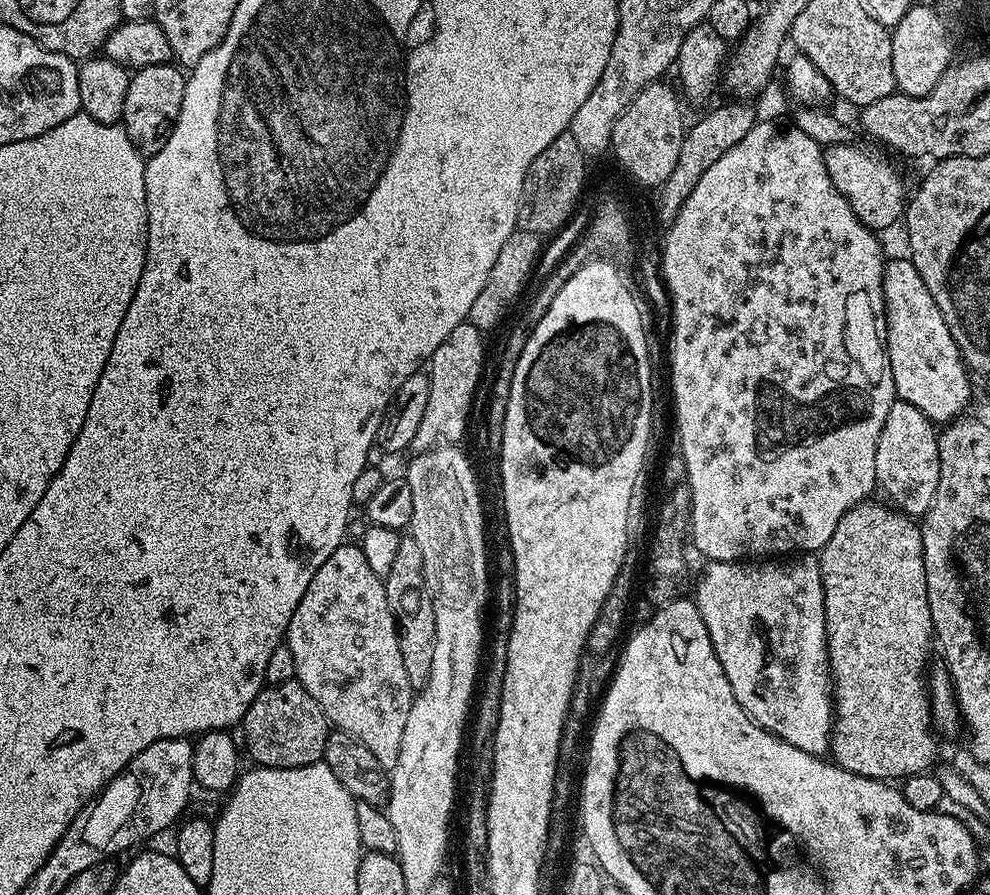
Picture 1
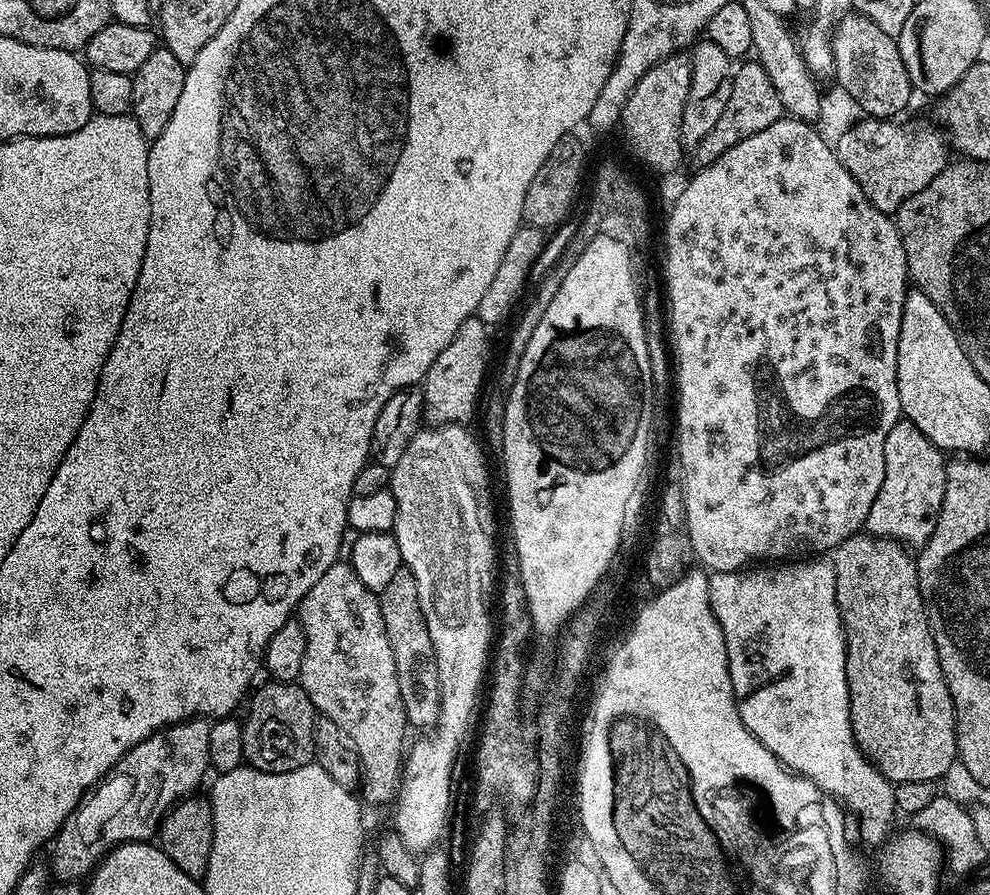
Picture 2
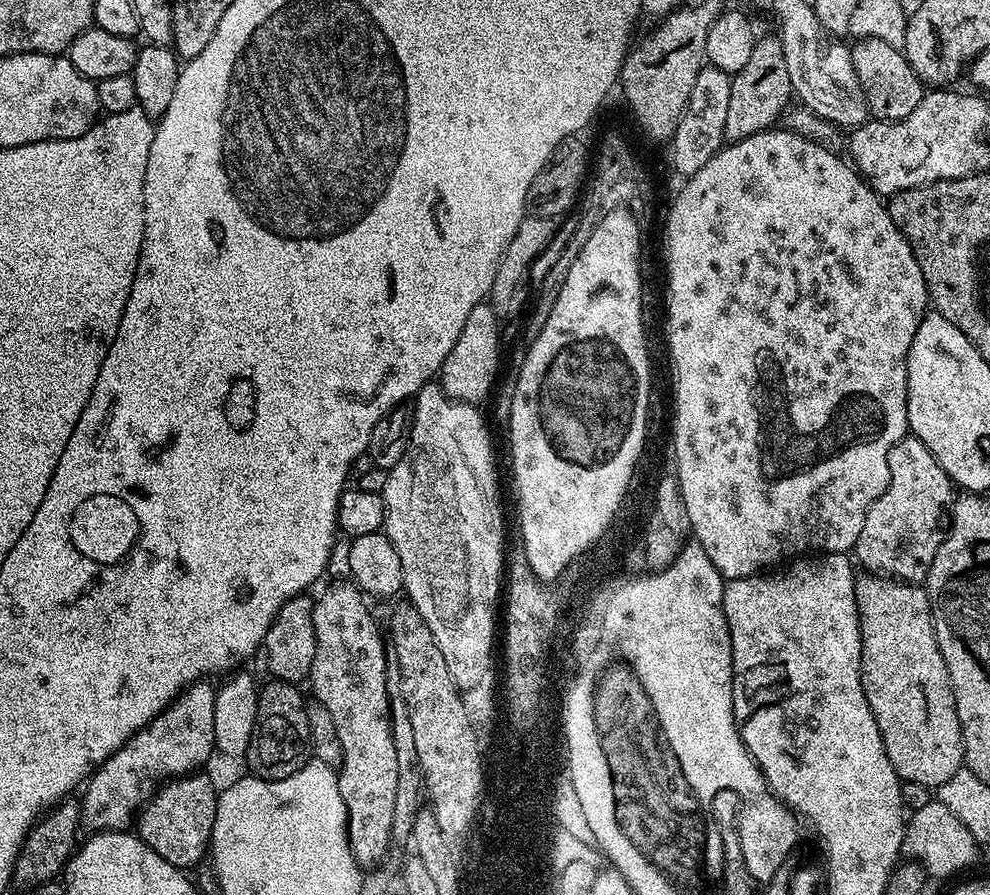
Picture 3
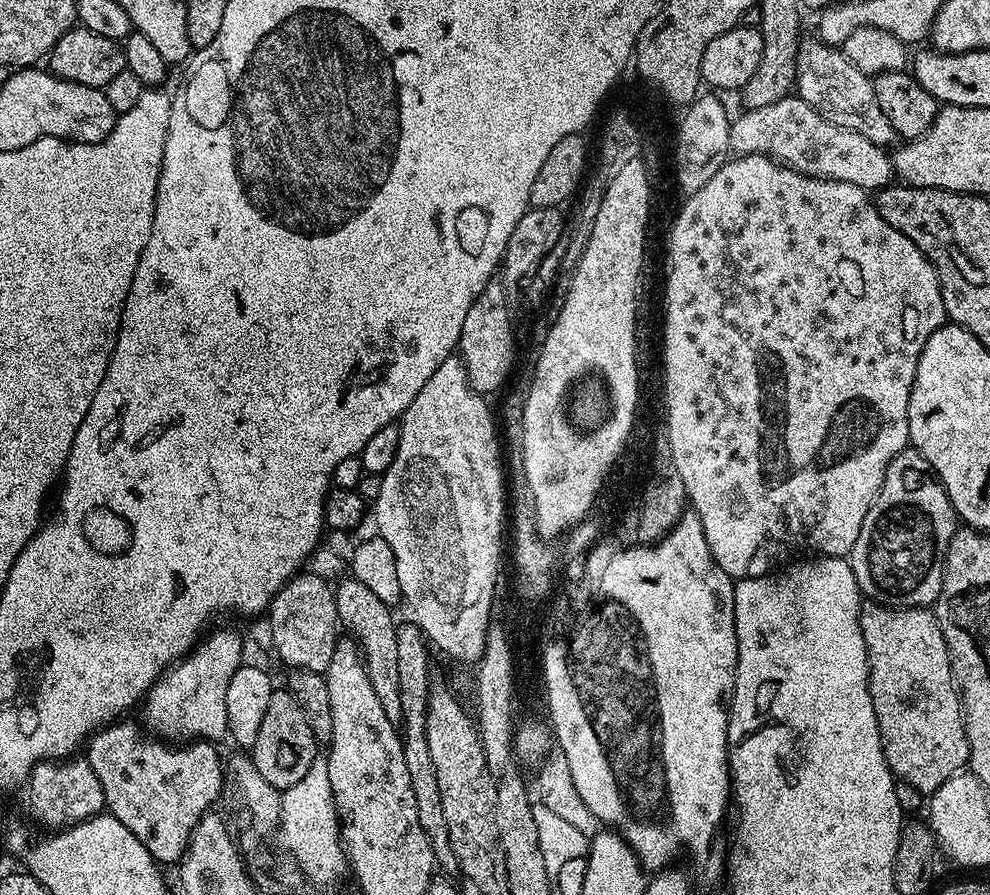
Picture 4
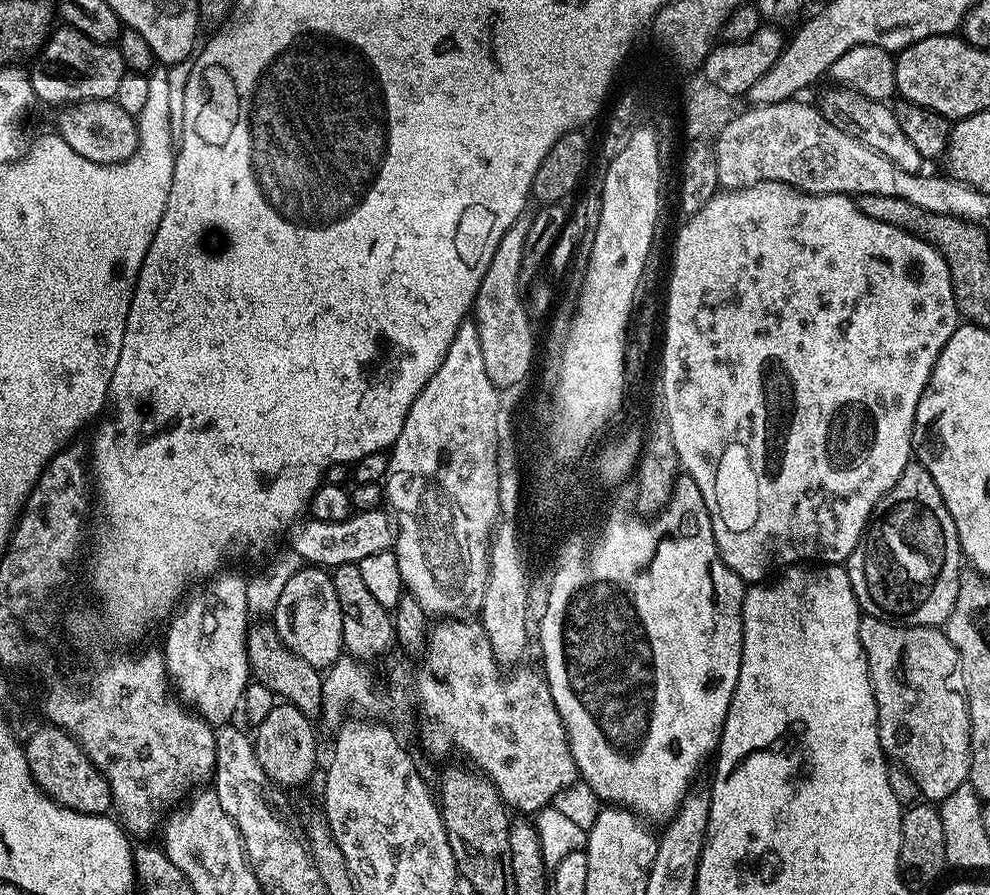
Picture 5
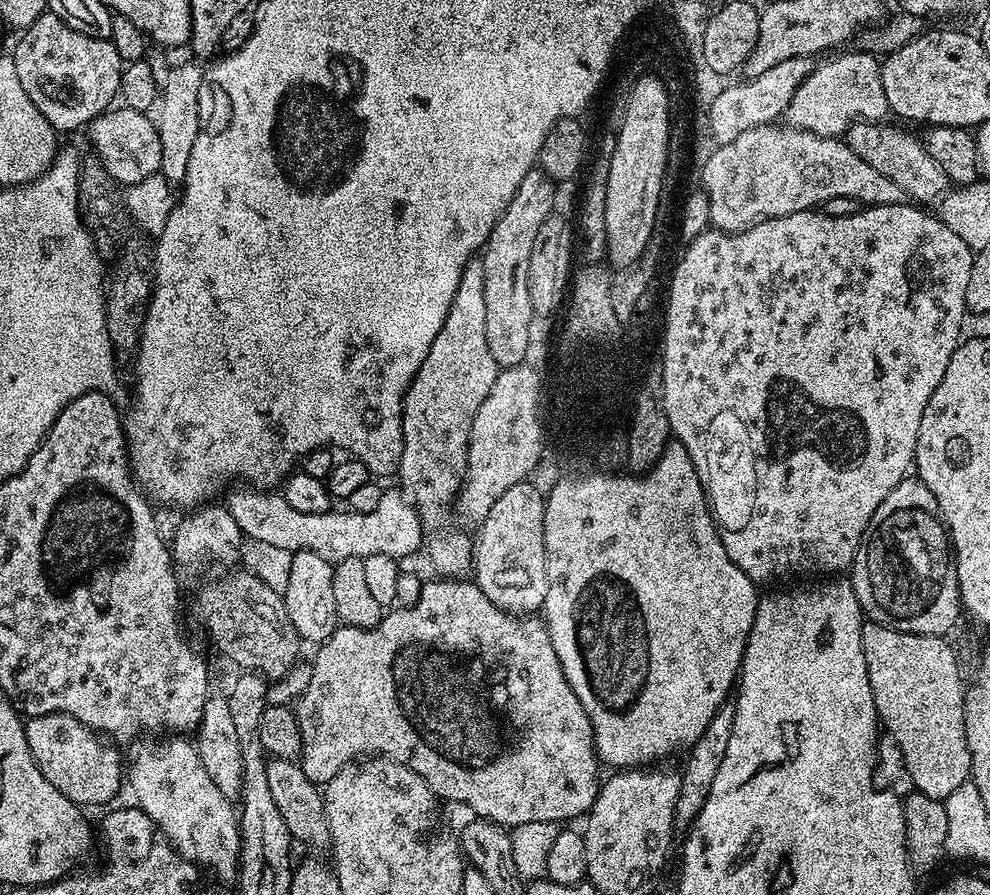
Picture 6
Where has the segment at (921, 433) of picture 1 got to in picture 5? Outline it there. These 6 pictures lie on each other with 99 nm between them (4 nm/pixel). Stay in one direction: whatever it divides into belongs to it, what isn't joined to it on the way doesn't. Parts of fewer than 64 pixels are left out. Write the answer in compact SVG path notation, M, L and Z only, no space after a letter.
M910 462L902 470L902 478L876 503L864 536L846 561L861 613L909 628L934 628L947 621L958 598L960 564L954 518L950 518L934 478L919 462Z

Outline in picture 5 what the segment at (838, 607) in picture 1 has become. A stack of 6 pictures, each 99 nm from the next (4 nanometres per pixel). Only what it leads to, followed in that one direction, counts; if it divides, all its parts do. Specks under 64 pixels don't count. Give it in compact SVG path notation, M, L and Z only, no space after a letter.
M861 615L858 638L866 654L870 682L878 710L878 734L885 757L905 768L918 782L921 797L928 802L939 802L950 798L958 786L969 783L972 775L972 727L968 717L968 702L963 691L952 689L948 679L958 672L958 661L954 646L948 641L947 631L939 627L909 628L903 624L892 624L873 616Z

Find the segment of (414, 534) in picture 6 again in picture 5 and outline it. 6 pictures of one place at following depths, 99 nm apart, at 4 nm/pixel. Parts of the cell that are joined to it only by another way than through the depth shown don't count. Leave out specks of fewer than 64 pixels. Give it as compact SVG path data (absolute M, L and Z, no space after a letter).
M384 510L356 512L342 522L322 522L308 518L297 523L294 531L296 533L292 536L290 548L297 551L309 565L323 566L328 570L343 564L359 564L362 558L389 551L394 544L394 524L389 513Z

